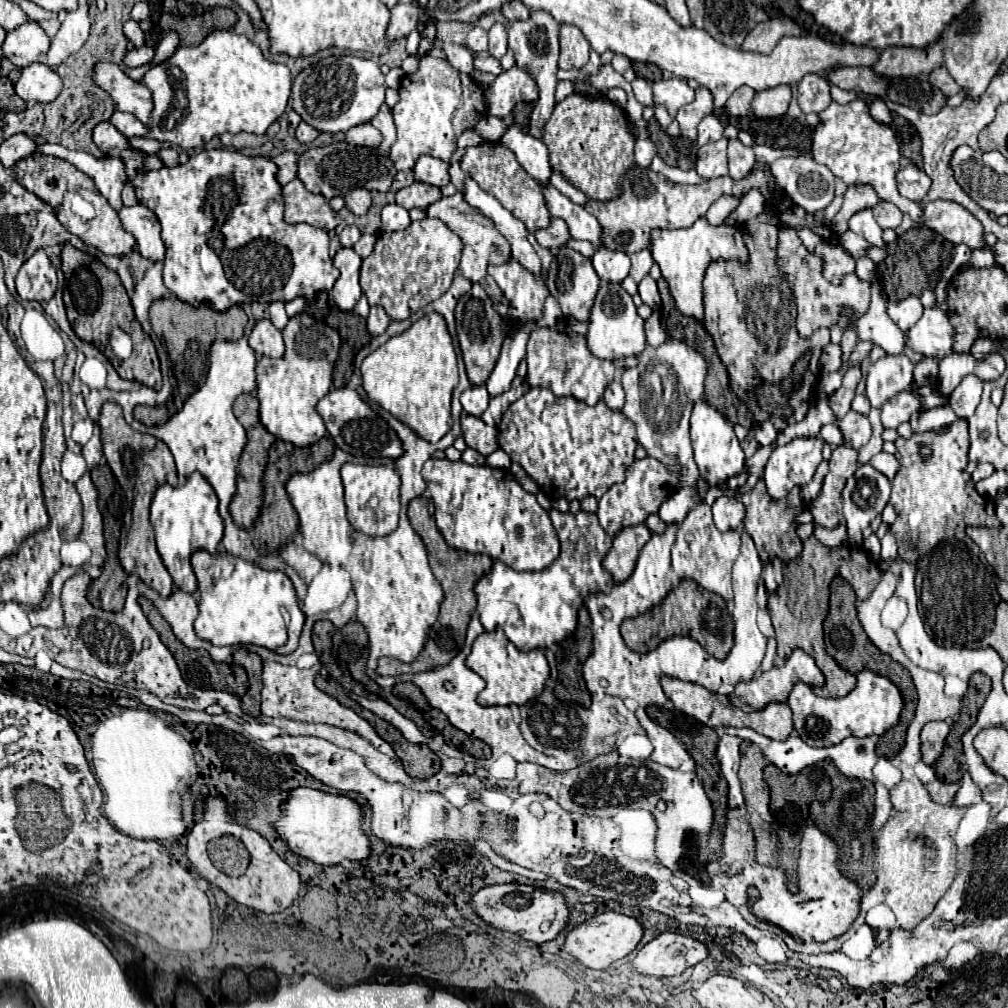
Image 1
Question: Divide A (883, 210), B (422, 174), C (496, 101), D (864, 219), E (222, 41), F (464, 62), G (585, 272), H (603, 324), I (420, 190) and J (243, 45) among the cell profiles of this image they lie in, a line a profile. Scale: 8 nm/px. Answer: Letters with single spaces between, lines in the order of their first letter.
A
B
C
D
E J
F
G
H
I

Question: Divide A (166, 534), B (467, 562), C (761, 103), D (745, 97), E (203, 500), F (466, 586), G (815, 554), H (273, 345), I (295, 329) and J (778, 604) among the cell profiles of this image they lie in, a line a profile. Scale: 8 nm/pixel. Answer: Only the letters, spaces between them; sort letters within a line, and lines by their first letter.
A E
B F
C
D
G J
H
I

